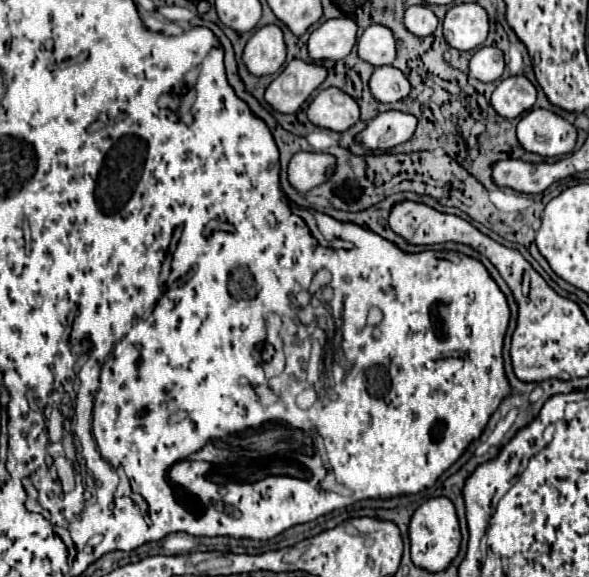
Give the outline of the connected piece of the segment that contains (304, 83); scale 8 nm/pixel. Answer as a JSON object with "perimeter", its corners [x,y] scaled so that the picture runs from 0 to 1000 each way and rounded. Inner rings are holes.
{"perimeter":[[[496,104],[448,159],[448,173],[475,198],[499,198],[509,180],[550,142],[553,121],[540,111]]]}

